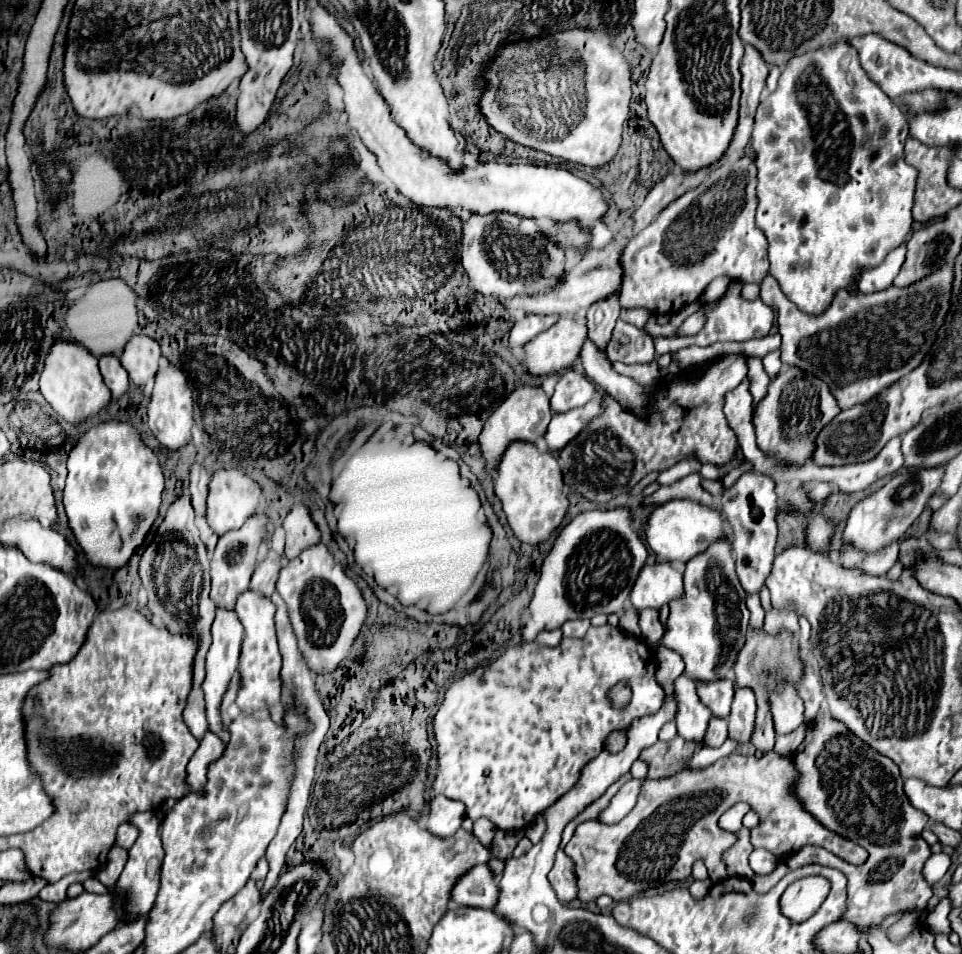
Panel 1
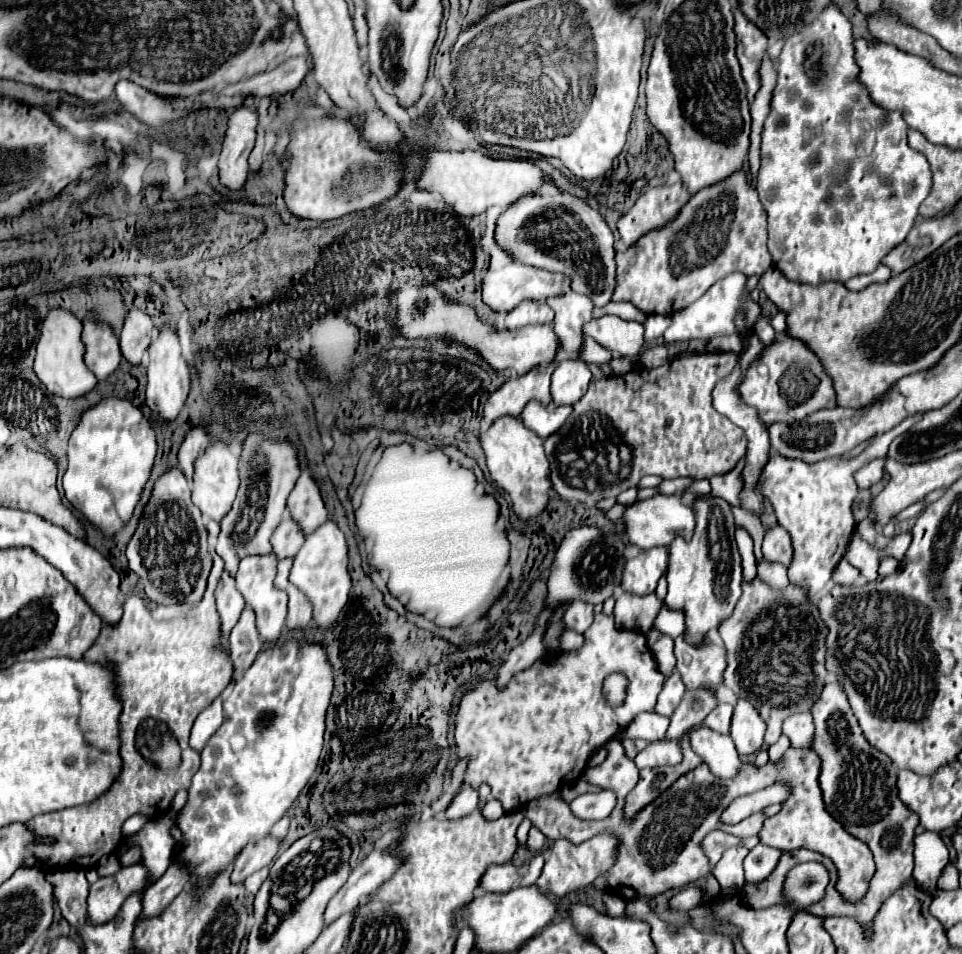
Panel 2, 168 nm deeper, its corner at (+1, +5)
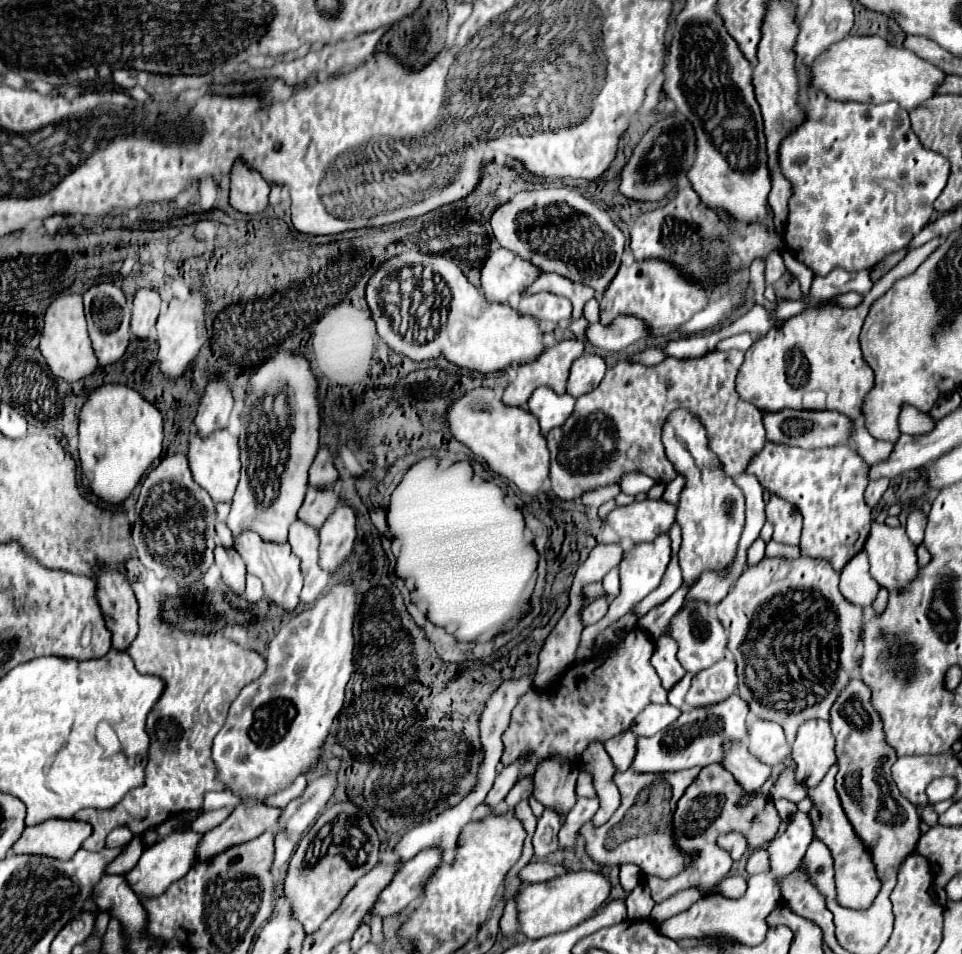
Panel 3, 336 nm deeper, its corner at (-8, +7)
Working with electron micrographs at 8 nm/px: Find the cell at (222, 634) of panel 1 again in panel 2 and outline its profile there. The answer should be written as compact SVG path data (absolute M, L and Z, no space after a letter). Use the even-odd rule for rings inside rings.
M226 571L220 577L220 583L216 587L216 605L218 605L218 615L220 615L220 639L222 647L228 647L230 631L240 619L240 613L244 611L244 599L234 587L234 579L226 575Z

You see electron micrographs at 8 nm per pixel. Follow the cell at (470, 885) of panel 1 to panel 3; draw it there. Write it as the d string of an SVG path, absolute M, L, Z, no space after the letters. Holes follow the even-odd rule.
M533 861L529 865L525 865L519 871L519 879L529 881L529 883L543 883L543 881L551 881L559 875L567 873L565 865L553 865L553 863L541 863L541 861Z

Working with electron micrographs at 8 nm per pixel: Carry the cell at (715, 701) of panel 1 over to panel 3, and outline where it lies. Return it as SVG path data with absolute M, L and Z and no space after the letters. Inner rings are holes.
M689 601L683 605L681 611L677 611L669 623L669 631L677 645L677 659L689 673L699 673L699 669L707 669L707 665L713 665L719 661L719 657L725 657L725 647L727 647L727 633L719 619L711 613L711 605L705 601Z

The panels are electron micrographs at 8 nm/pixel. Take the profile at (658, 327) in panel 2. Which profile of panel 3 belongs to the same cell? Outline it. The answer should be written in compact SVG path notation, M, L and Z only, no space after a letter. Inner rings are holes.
M619 317L613 327L605 325L587 325L585 337L591 345L607 349L607 351L623 351L637 339L649 337L649 327L637 317Z

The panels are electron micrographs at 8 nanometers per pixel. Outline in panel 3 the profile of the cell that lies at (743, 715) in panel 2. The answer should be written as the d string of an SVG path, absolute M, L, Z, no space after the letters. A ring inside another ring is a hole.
M771 721L751 723L747 745L751 753L767 765L779 765L791 757L791 747L787 745L781 725L771 723Z

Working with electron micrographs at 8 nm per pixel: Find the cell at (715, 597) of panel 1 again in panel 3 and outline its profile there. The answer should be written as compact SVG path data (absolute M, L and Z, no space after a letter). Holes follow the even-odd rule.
M689 409L671 411L663 423L661 441L667 459L673 463L675 471L685 477L685 487L677 503L677 523L683 531L679 563L683 569L683 581L689 583L699 579L703 569L723 567L735 557L745 523L745 497L733 477L725 475L719 457L709 449L707 431L695 413Z

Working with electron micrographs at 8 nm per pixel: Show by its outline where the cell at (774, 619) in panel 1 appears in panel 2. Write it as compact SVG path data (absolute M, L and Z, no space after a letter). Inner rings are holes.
M762 561L758 565L758 577L762 581L766 581L774 591L782 591L788 587L788 577L786 577L786 569L782 565L774 565L774 563L766 563Z

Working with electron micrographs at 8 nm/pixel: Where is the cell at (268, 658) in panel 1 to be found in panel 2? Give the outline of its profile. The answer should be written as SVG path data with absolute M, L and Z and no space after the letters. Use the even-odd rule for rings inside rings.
M264 555L264 557L246 557L240 563L240 569L236 573L236 589L242 593L246 599L246 605L256 613L256 627L260 633L260 639L264 643L276 643L280 639L284 621L286 621L286 593L278 591L274 587L274 575L276 575L276 559L274 555Z

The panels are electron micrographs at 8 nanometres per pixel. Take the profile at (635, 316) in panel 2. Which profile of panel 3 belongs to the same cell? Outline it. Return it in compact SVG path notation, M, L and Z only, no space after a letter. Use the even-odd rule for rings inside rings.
M597 299L587 301L587 305L585 305L583 309L585 309L585 311L583 311L583 317L585 317L589 323L597 323L597 321L599 321L599 303L597 303Z

